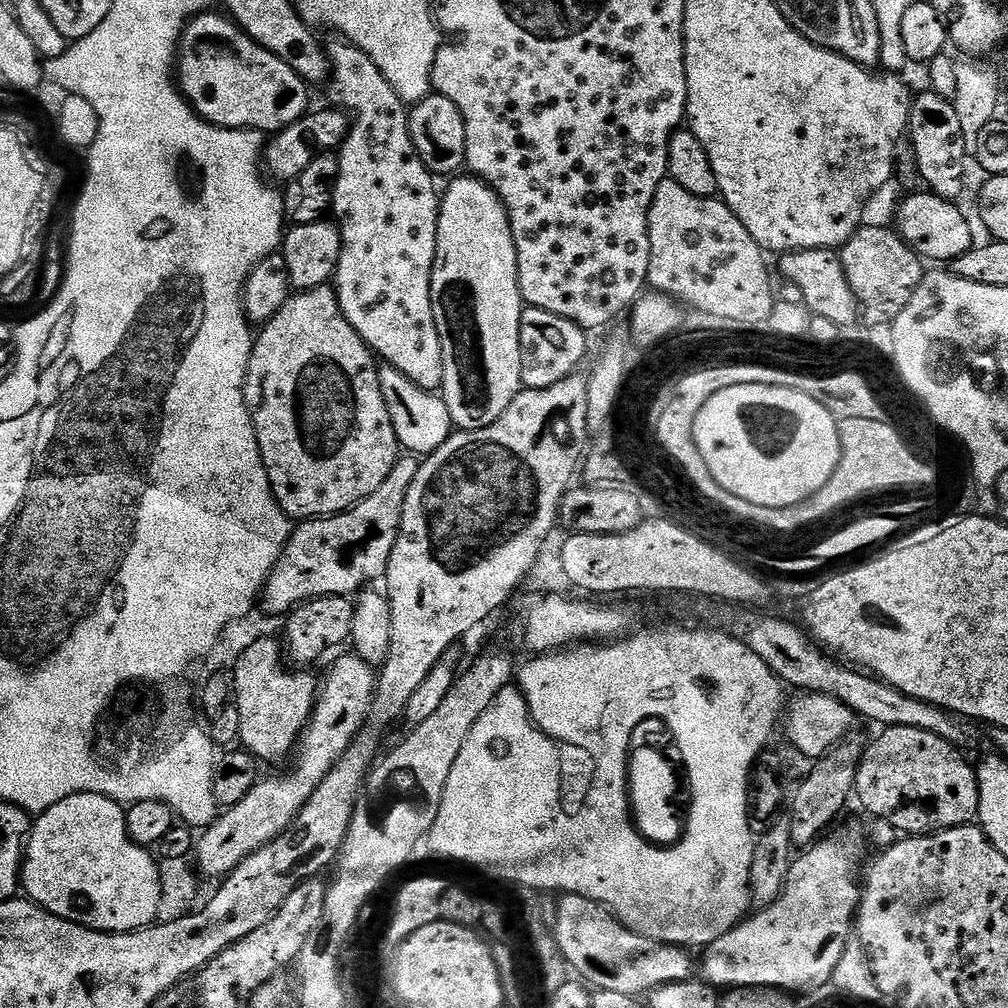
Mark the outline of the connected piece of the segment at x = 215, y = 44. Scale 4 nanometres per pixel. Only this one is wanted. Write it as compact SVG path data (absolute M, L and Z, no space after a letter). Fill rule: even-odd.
M205 10L188 21L180 38L174 76L184 99L191 104L202 120L217 124L219 128L253 128L256 132L275 134L298 122L309 111L309 85L282 58L270 54L240 29L240 25L219 11Z

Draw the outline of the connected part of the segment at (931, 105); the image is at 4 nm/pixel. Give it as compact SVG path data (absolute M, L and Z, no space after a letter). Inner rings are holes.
M931 90L921 91L913 99L908 112L908 132L912 136L911 155L914 157L914 168L925 180L927 187L935 196L953 202L959 201L964 192L964 163L969 159L966 154L966 143L962 138L961 123L951 99L940 97Z

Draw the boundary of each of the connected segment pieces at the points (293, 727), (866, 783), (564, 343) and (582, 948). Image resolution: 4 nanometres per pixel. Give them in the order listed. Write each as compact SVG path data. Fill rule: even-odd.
M271 636L254 642L231 669L234 705L240 715L238 740L257 761L280 760L284 752L291 753L299 741L300 733L312 717L312 707L316 705L318 695L317 677L315 680L308 672L311 671L289 667L281 641Z
M898 726L897 728L884 728L881 736L876 741L869 743L864 750L864 756L860 759L859 766L856 767L856 786L854 789L855 799L860 799L860 804L869 812L869 817L875 819L885 819L890 822L892 827L900 834L908 836L926 836L929 832L941 832L947 828L962 828L971 825L977 819L979 814L979 786L976 777L976 768L971 764L963 751L955 748L950 742L946 742L942 738L938 738L938 734L930 734L926 730L914 730L910 726Z
M525 307L520 323L520 349L522 350L522 385L524 388L549 388L554 382L562 382L567 376L573 375L576 368L584 360L588 352L588 340L585 329L579 328L574 322L562 318L558 314L550 314L550 310L538 310Z
M563 895L559 900L558 910L554 912L554 919L552 922L552 929L555 934L555 940L558 942L559 950L561 950L564 960L567 961L569 967L575 972L575 970L580 974L578 975L587 985L598 989L599 991L608 991L610 993L616 994L626 994L627 996L641 997L656 988L661 988L667 984L677 984L678 982L686 982L687 980L693 979L698 972L698 964L692 961L693 953L689 949L678 945L678 944L664 944L660 940L648 939L645 936L638 935L637 932L630 928L625 927L624 924L620 923L614 915L604 905L597 903L596 900L588 899L585 896L580 895Z

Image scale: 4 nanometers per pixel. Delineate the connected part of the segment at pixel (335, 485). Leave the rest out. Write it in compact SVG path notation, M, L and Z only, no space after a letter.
M335 287L297 291L259 329L244 379L244 397L256 428L268 486L289 519L320 519L347 512L382 486L401 455L394 426L390 426L390 410L382 398L377 357L344 317Z

